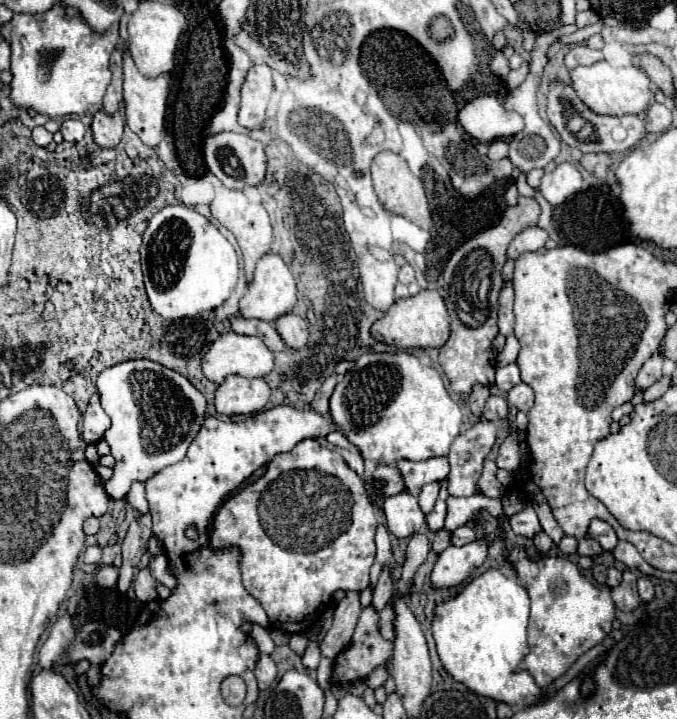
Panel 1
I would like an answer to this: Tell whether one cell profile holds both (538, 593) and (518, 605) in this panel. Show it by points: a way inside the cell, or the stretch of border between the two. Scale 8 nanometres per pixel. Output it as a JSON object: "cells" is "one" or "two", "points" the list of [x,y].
{"cells":"two","points":[[516,578],[522,582],[524,588],[528,591],[530,599],[530,619],[527,629],[530,653],[525,655],[525,658],[522,660]]}

